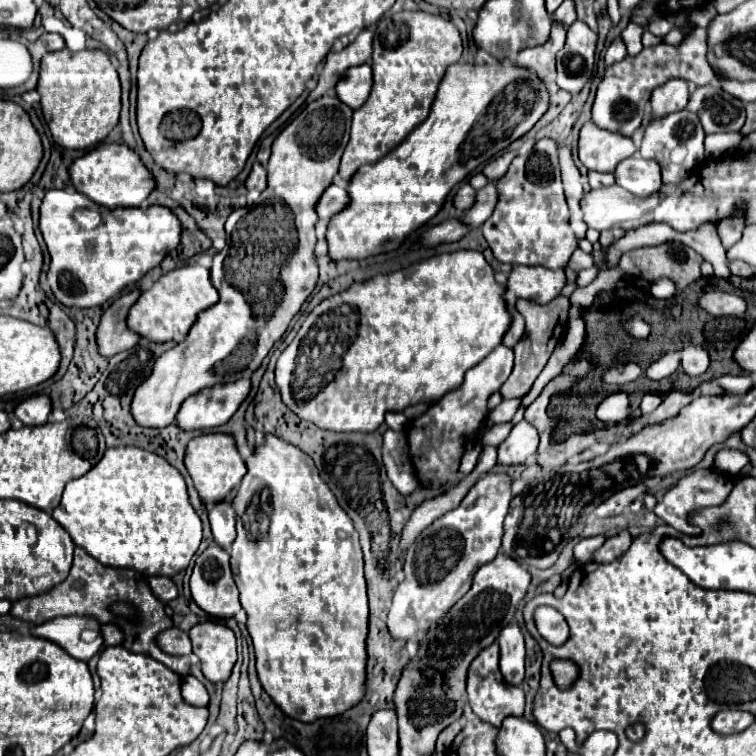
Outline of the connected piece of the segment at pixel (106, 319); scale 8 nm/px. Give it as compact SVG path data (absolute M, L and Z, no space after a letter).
M138 292L122 294L102 314L102 320L96 332L96 344L104 358L112 358L114 354L130 350L140 342L140 336L128 330L126 326L126 314L136 300L138 300Z

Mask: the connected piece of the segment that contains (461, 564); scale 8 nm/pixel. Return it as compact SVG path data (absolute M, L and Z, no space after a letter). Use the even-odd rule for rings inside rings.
M486 474L482 476L458 508L446 512L432 526L424 530L426 536L418 538L406 554L404 580L398 584L390 612L388 612L388 632L392 640L402 644L418 642L418 632L428 630L434 624L434 618L446 616L446 612L460 600L472 586L476 570L492 562L502 546L504 536L504 518L508 514L512 494L512 476Z

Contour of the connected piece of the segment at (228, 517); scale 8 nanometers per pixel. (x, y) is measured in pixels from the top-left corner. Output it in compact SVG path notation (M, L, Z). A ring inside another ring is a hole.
M222 502L222 504L216 504L210 512L208 512L208 518L210 518L210 524L212 524L212 534L214 534L214 542L224 548L224 550L230 550L234 538L236 538L236 514L230 506L230 502Z

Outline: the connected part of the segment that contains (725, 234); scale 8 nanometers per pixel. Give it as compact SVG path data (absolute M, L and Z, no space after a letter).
M740 214L728 216L724 218L724 222L718 222L718 234L722 238L724 248L736 244L742 238L742 230L744 230L744 218L740 218Z

